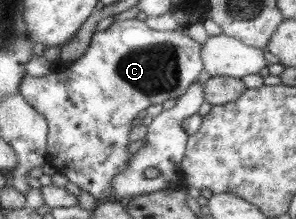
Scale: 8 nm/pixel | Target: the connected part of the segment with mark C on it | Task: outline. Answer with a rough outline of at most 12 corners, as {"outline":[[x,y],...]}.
{"outline":[[139,19],[20,96],[47,161],[116,200],[138,114],[179,99],[202,44]]}

